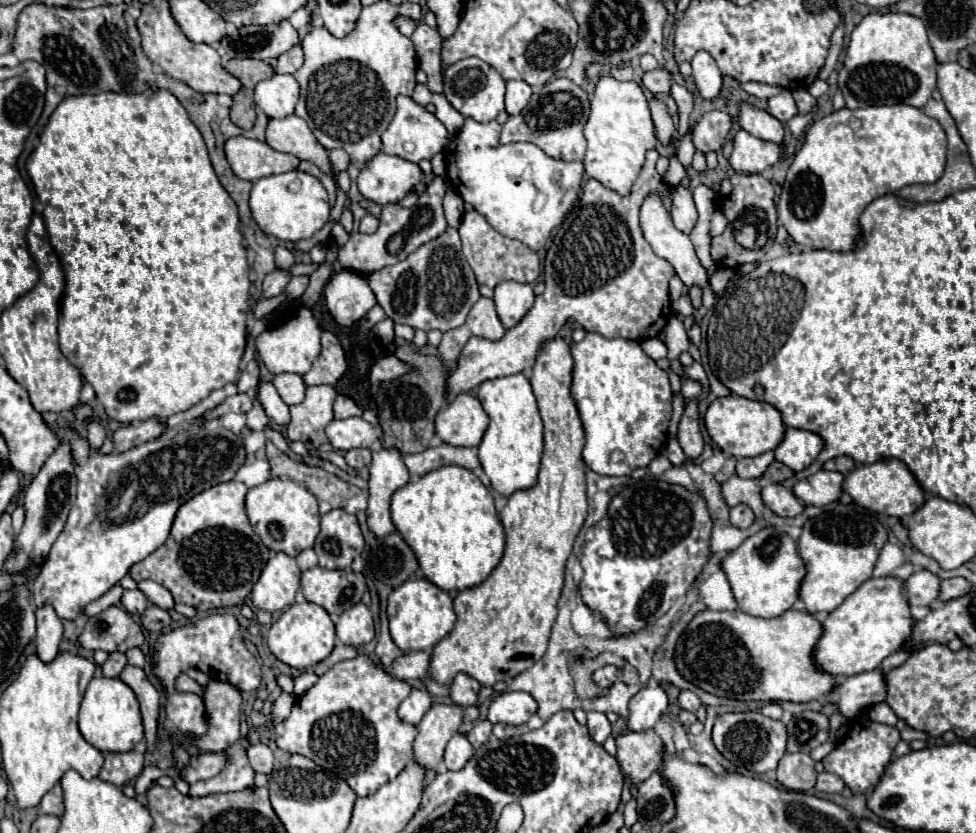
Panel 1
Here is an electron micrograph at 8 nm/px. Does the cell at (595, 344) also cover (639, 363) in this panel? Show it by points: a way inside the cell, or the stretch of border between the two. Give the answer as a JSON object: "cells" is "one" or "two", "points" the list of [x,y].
{"cells":"one","points":[[618,354]]}

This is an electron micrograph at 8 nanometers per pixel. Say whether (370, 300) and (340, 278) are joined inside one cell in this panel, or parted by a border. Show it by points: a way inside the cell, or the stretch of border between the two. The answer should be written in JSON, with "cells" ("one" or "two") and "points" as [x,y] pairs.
{"cells":"one","points":[[353,289]]}

